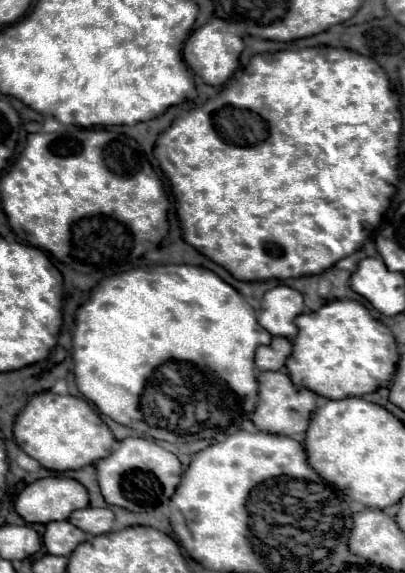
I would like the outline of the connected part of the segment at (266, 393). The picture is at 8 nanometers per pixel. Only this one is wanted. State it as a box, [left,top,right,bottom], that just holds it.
[252,371,316,435]

